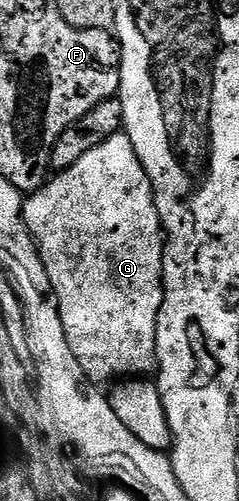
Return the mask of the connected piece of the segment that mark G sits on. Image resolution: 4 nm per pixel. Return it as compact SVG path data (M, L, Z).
M126 132L113 134L105 139L91 152L85 152L77 164L54 175L55 179L44 181L39 190L28 193L23 204L23 223L39 249L39 259L45 264L47 279L51 285L51 293L59 309L59 319L65 328L65 340L69 348L73 348L73 356L77 356L77 364L81 364L84 378L95 384L110 383L124 376L147 376L156 369L155 341L157 340L157 320L159 309L163 303L163 225L155 207L155 197L149 176L137 156L133 152L133 144Z

